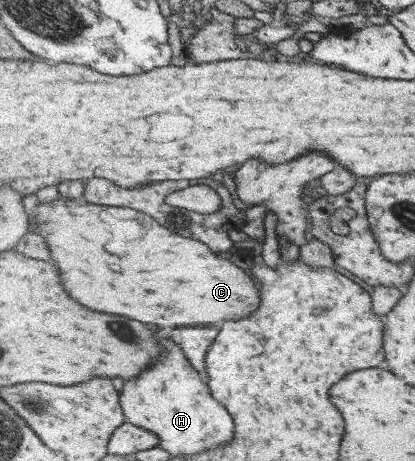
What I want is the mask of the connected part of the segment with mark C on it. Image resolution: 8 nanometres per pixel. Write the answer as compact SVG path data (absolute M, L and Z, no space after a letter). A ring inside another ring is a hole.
M69 198L69 200L39 204L35 219L38 224L37 233L47 238L51 254L57 266L63 270L63 282L67 282L67 290L71 290L71 296L89 308L121 314L127 318L141 320L145 324L179 328L179 326L199 326L199 324L211 326L211 324L221 324L225 320L227 322L245 320L261 306L261 290L255 286L253 276L249 276L243 268L239 268L231 260L213 254L207 244L171 232L169 228L161 226L155 218L144 212L137 212L128 207L121 212L115 206L95 205L84 199Z

